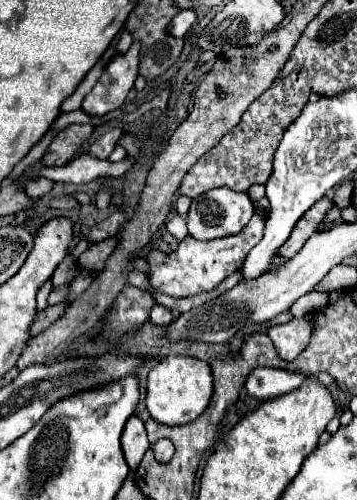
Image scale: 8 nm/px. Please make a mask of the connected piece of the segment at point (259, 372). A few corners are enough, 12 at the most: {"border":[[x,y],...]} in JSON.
{"border":[[256,368],[246,390],[258,400],[288,394],[307,375]]}

